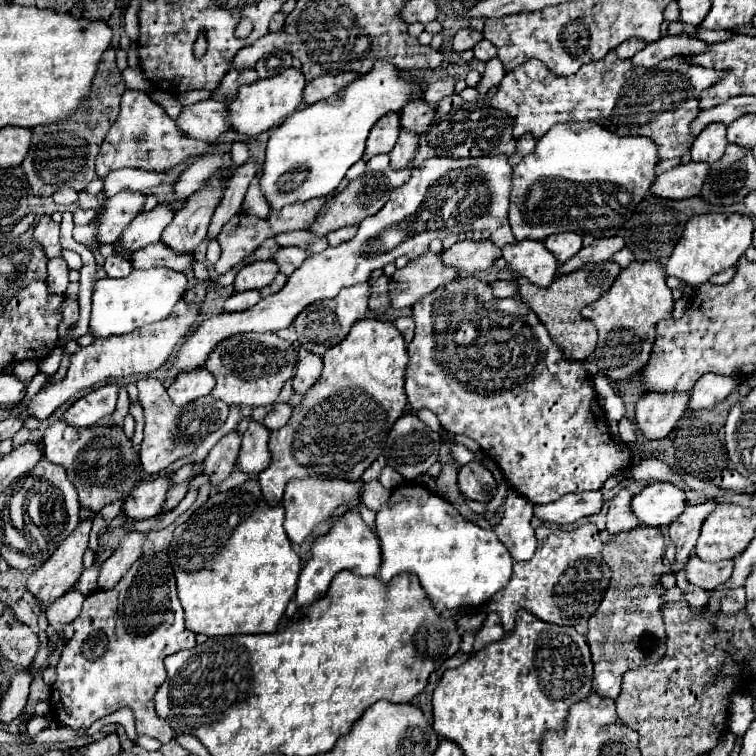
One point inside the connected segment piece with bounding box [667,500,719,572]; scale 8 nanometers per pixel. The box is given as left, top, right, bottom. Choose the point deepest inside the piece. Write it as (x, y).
(684, 532)

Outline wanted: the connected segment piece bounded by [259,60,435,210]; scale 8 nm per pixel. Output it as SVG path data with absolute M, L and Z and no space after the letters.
M379 60L369 74L359 76L345 92L293 112L279 128L275 128L267 142L265 162L259 174L259 188L269 208L281 210L289 204L329 196L345 178L347 170L363 156L371 126L387 112L401 112L403 128L417 134L425 132L435 116L435 108L425 100L407 104L409 98L421 96L425 86L405 78L411 78L411 74L397 72L393 64Z

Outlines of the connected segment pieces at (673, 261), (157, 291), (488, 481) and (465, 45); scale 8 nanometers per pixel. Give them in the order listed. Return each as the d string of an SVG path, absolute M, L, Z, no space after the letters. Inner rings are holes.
M709 212L709 214L693 216L693 220L689 220L689 224L685 226L685 232L677 242L673 254L667 260L665 266L667 276L675 276L687 282L689 286L697 288L699 284L707 282L713 274L719 274L729 266L733 266L745 254L745 250L751 246L753 230L755 228L751 218L743 214L725 216L725 214Z
M149 268L149 270L133 270L127 278L113 280L101 278L93 290L93 308L89 328L95 338L111 336L111 334L127 334L145 324L161 322L173 314L173 308L185 298L189 288L189 280L183 272L167 270L167 268Z
M469 462L459 470L459 490L471 500L489 502L497 492L497 482L481 462Z
M473 28L459 30L453 38L453 50L457 50L457 52L471 50L479 40L483 40L483 34L479 30L473 30Z

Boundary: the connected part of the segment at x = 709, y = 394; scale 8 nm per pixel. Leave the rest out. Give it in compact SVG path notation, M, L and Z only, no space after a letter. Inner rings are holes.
M705 374L697 380L691 400L689 400L689 410L703 410L703 408L713 408L717 402L727 398L739 382L729 376L719 376L719 374Z

